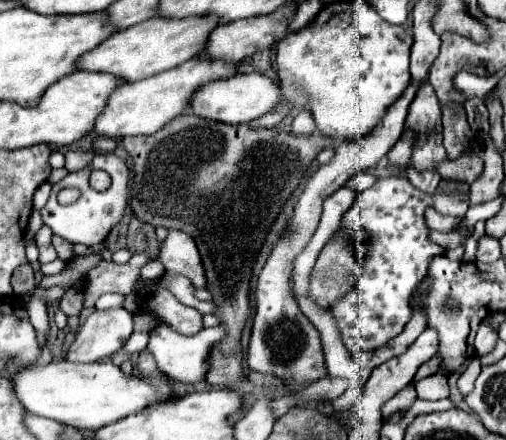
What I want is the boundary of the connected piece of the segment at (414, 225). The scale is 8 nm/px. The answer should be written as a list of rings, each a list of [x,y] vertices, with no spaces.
[[[389,175],[379,177],[369,189],[357,193],[355,203],[341,219],[339,229],[352,236],[363,273],[357,285],[325,311],[335,319],[339,337],[353,355],[375,351],[405,329],[411,319],[409,297],[413,289],[427,275],[429,263],[447,253],[445,247],[429,239],[425,227],[427,205],[437,205],[437,195],[421,193],[405,175]]]

